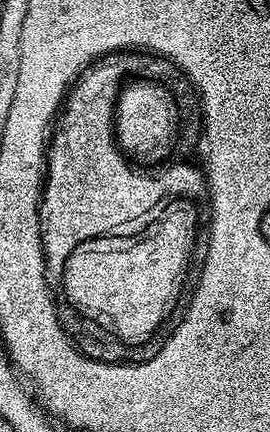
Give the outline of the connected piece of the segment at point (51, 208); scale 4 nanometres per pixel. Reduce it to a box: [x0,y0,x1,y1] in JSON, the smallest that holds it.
[39,51,205,291]

